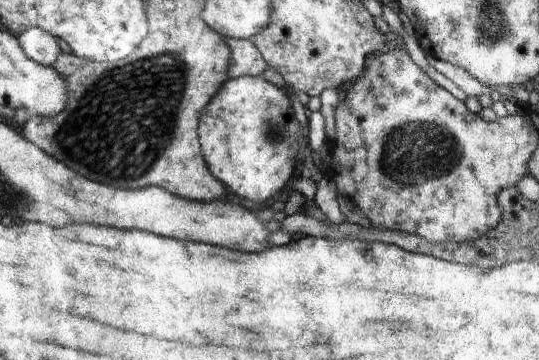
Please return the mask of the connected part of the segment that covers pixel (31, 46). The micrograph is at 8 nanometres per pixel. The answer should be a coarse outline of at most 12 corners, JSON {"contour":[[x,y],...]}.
{"contour":[[31,27],[17,38],[23,52],[50,66],[61,54],[57,38]]}

